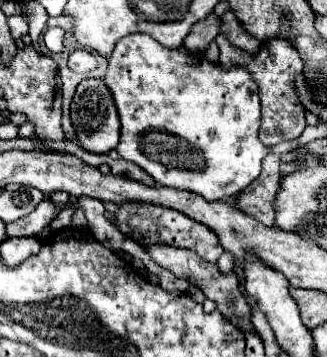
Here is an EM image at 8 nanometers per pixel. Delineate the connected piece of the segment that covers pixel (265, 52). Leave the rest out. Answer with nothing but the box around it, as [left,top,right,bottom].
[216,33,306,147]

